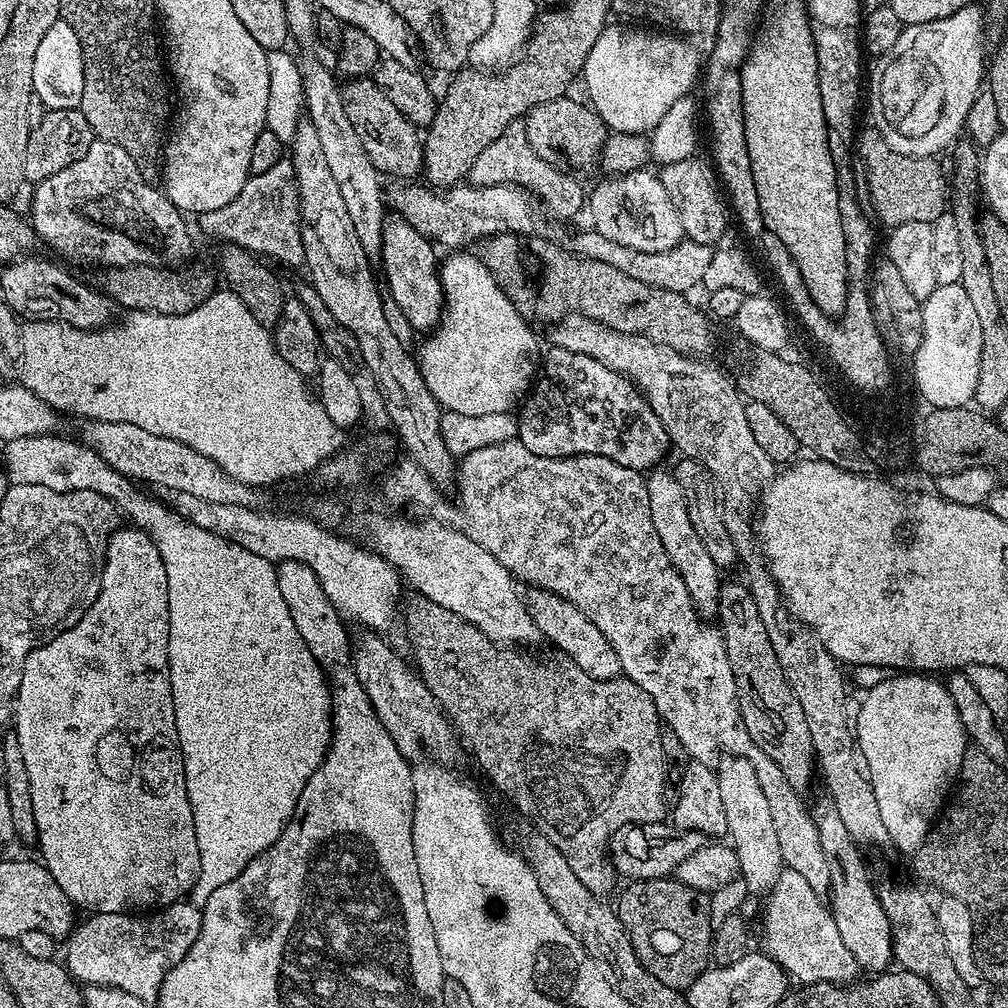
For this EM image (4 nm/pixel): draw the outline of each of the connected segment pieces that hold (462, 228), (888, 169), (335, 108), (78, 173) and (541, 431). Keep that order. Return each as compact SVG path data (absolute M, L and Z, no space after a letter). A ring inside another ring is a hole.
M408 182L392 196L395 211L418 234L428 237L437 245L445 244L448 250L464 250L476 241L500 232L531 233L536 224L537 201L519 183L492 184L484 187L453 186L447 190L433 190L420 182Z
M871 126L865 128L865 132L863 129L855 141L854 152L858 160L860 155L860 160L868 171L868 196L872 199L871 211L874 216L876 211L877 221L885 220L888 226L902 222L918 222L916 216L924 216L924 212L928 212L928 204L941 204L946 200L945 181L943 184L939 174L932 172L936 168L935 159L898 154L898 150L894 150L890 142L882 138L877 128Z
M316 60L303 61L306 116L318 130L322 151L326 154L326 162L330 165L330 174L334 174L334 182L338 182L338 191L342 193L342 198L346 202L346 214L350 214L354 230L358 233L358 242L362 242L362 250L366 250L368 259L376 262L380 259L382 226L386 219L384 204L380 201L382 174L376 169L374 162L370 162L370 154L366 154L362 138L358 138L354 126L350 126L350 118L346 118L346 106L342 106L340 97L341 85L336 84L337 77L329 65L328 68Z
M93 139L90 150L80 153L66 170L58 170L58 174L39 181L35 188L30 215L32 229L43 243L45 240L53 244L68 256L93 260L99 266L121 268L131 264L176 266L187 261L184 259L192 252L192 240L180 209L160 189L146 183L138 166L134 166L134 158L122 146L114 146L114 142Z
M551 345L543 353L540 374L541 379L533 383L518 412L517 439L531 453L539 457L605 456L618 462L618 466L648 470L663 461L660 459L668 448L670 452L668 432L644 399L644 393L623 372L578 351Z

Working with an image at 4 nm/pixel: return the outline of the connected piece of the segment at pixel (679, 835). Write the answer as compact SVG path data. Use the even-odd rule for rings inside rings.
M671 822L659 824L629 824L620 828L608 841L607 851L610 853L612 867L625 881L662 880L671 877L694 850L705 844L706 838L701 832L682 830Z

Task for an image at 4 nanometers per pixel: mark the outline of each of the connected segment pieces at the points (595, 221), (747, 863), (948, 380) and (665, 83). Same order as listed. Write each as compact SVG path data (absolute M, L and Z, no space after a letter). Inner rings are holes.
M637 170L604 178L604 181L591 189L587 197L587 211L592 211L592 224L595 235L610 238L610 242L619 242L621 246L630 246L634 250L657 252L670 250L685 239L680 209L673 193L662 186L659 175L648 170Z
M722 756L719 757L720 768L715 769L715 774L718 791L722 794L722 807L726 810L727 839L731 847L736 849L736 860L740 863L739 875L746 881L749 893L763 893L771 889L785 867L782 850L778 846L778 833L774 831L774 817L770 814L766 794L762 794L762 786L758 786L758 774L752 763L744 756Z
M936 285L934 294L923 301L924 333L918 350L911 357L916 375L917 393L925 396L936 408L952 408L971 401L976 394L982 326L963 285Z
M612 22L602 30L586 58L582 82L584 80L588 87L591 107L607 128L613 132L648 134L674 102L692 92L696 75L699 77L702 72L702 58L700 60L699 50L688 41L691 39L648 26L620 23L624 24Z

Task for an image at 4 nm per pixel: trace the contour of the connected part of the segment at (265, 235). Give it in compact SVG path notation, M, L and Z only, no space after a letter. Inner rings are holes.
M291 159L280 160L266 174L249 175L248 181L238 190L234 202L226 202L222 210L199 213L200 228L216 242L237 244L247 252L261 257L277 256L284 264L304 264L304 247L300 233L300 195Z

